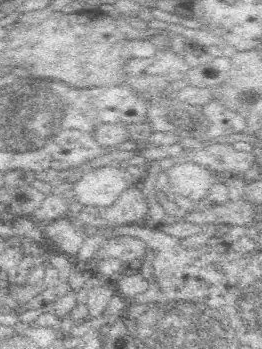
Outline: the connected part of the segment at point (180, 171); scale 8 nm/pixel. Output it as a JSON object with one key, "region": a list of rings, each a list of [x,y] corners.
{"region":[[[190,162],[174,164],[170,168],[168,176],[170,176],[172,190],[190,200],[204,198],[212,184],[212,174],[206,168],[202,168],[198,164],[190,164]]]}

